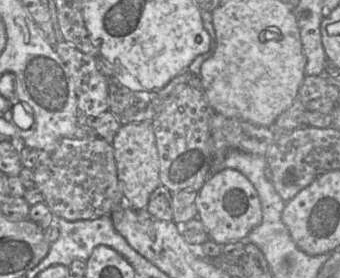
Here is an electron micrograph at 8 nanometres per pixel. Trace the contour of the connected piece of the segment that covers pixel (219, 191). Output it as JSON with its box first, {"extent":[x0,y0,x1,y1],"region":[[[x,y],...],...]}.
{"extent":[195,168,262,245],"region":[[[231,168],[210,174],[197,191],[195,204],[197,218],[204,225],[209,239],[220,245],[245,239],[262,220],[257,191],[242,173]]]}

